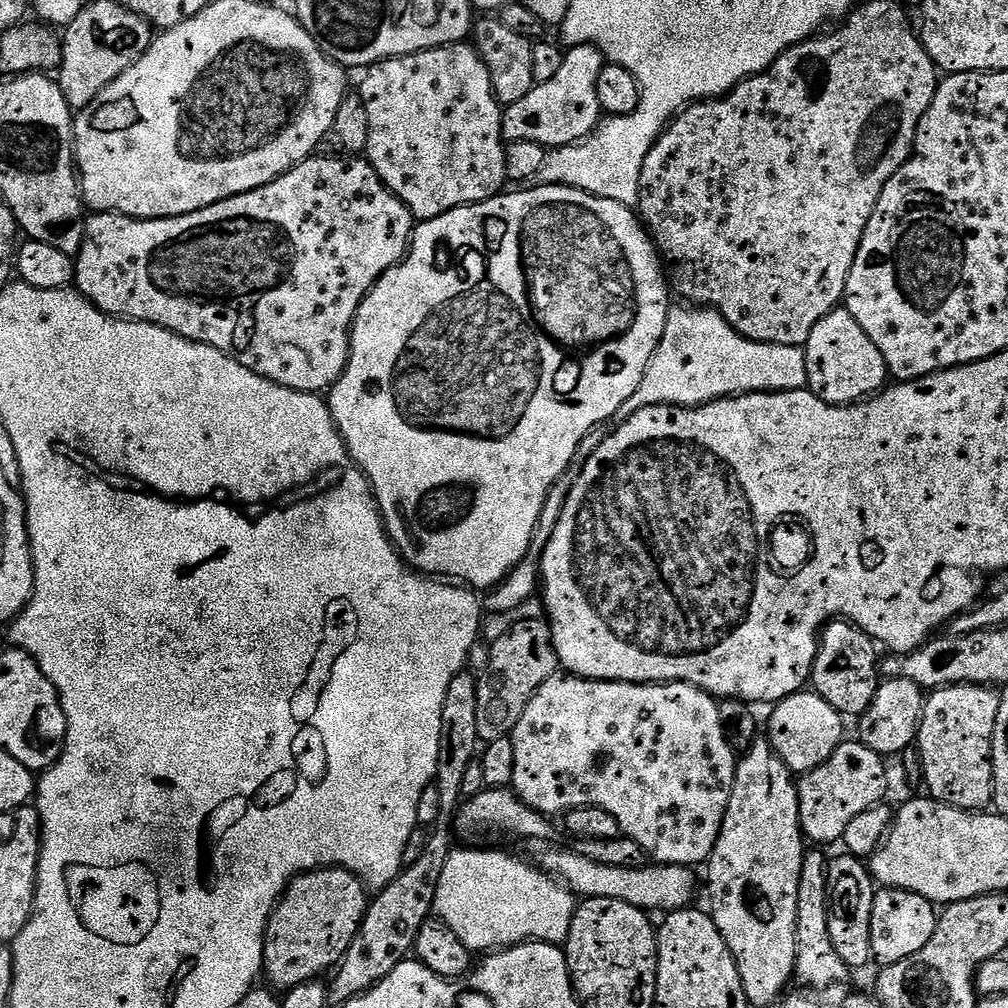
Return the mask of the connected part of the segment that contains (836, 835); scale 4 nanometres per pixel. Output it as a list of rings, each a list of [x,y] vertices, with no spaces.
[[[859,742],[848,743],[839,744],[834,750],[834,754],[830,754],[830,758],[826,762],[822,762],[822,766],[803,773],[798,780],[796,793],[800,807],[800,831],[811,843],[813,840],[816,843],[813,845],[816,846],[832,844],[835,840],[836,843],[843,841],[850,822],[853,822],[854,818],[864,811],[879,805],[885,799],[883,796],[888,792],[888,768],[884,765],[887,764],[885,757],[878,755],[877,752]]]

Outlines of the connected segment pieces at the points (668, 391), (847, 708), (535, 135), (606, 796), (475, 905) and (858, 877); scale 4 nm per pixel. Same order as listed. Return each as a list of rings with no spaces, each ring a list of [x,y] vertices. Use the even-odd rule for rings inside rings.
[[[680,306],[684,308],[669,307],[668,317],[666,318],[666,330],[658,342],[656,352],[650,358],[646,366],[646,374],[634,394],[622,402],[619,410],[621,417],[632,416],[640,408],[645,408],[651,404],[674,404],[677,406],[699,406],[708,404],[711,400],[722,400],[726,396],[742,396],[746,392],[793,392],[795,388],[804,388],[808,383],[806,378],[806,358],[803,347],[782,346],[781,344],[762,344],[759,340],[747,340],[744,336],[739,336],[728,323],[720,316],[719,312],[709,310],[704,306]]]
[[[832,618],[822,629],[822,639],[816,649],[816,661],[812,667],[811,691],[821,696],[834,710],[845,718],[858,718],[874,702],[874,694],[880,689],[882,673],[881,657],[876,656],[877,641],[847,618]]]
[[[591,44],[567,49],[562,70],[558,70],[556,77],[536,85],[526,98],[503,109],[505,141],[534,142],[543,144],[545,149],[555,150],[568,144],[579,144],[588,137],[602,119],[598,102],[598,74],[602,74],[605,63],[603,54]]]
[[[557,674],[546,678],[532,695],[510,739],[514,746],[511,787],[534,810],[556,818],[574,808],[598,806],[614,814],[621,833],[638,842],[645,857],[657,864],[697,866],[711,857],[732,797],[738,756],[722,730],[719,703],[701,688],[679,682],[626,684]]]
[[[459,852],[442,870],[434,912],[467,948],[488,954],[525,942],[563,945],[578,907],[577,897],[565,885],[538,870],[535,863],[523,864],[504,852]]]
[[[851,854],[832,856],[828,861],[828,921],[830,942],[850,970],[864,968],[873,963],[870,930],[872,929],[872,907],[878,891],[872,873],[863,859]]]

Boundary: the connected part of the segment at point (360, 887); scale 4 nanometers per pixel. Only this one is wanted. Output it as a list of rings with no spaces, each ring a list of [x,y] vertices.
[[[314,868],[294,877],[264,932],[262,972],[266,980],[268,976],[267,983],[286,994],[292,988],[319,981],[323,972],[331,973],[350,950],[369,903],[370,892],[364,881],[345,868]]]

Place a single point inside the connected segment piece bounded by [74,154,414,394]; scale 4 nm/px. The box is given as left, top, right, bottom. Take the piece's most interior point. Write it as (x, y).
(274, 278)

